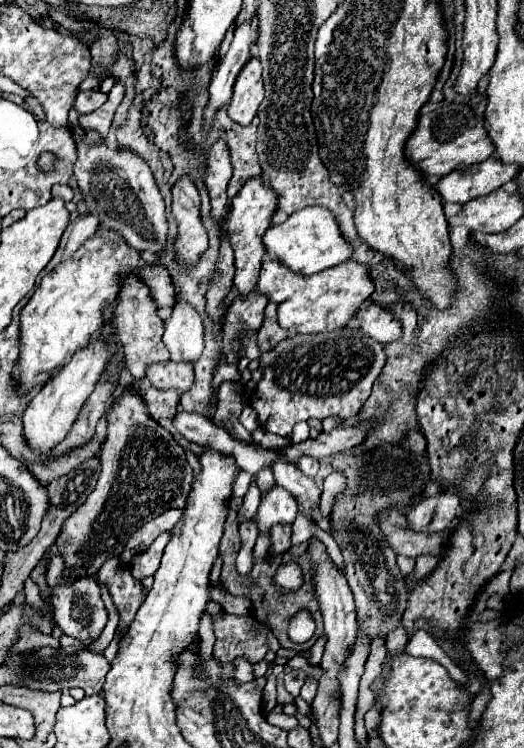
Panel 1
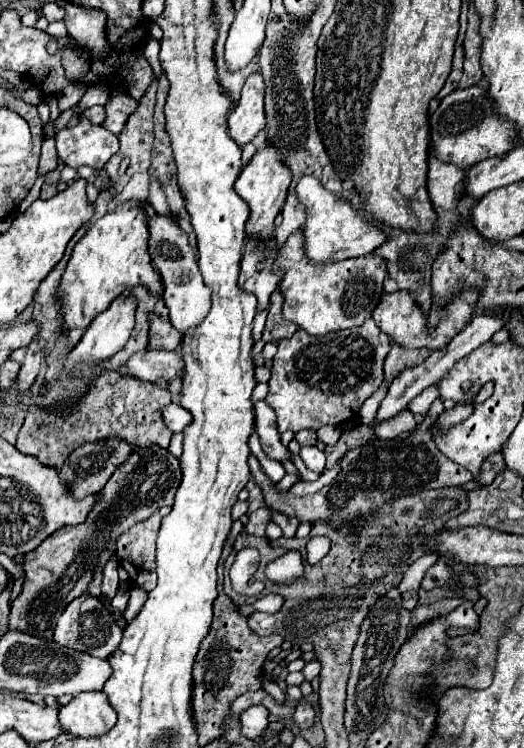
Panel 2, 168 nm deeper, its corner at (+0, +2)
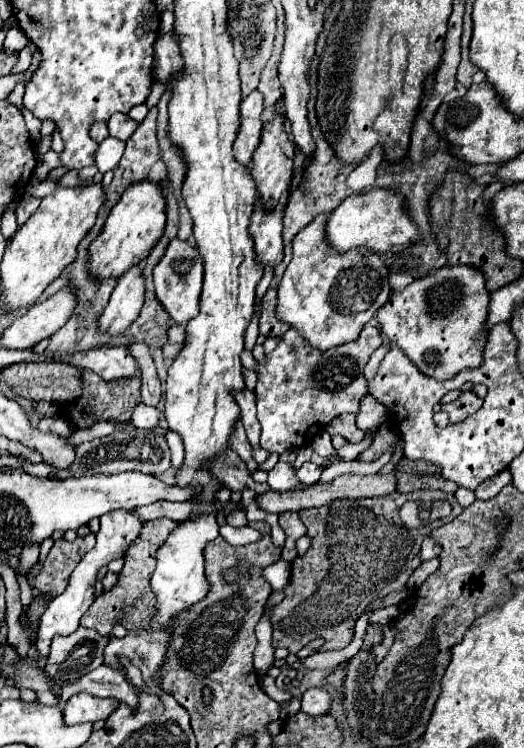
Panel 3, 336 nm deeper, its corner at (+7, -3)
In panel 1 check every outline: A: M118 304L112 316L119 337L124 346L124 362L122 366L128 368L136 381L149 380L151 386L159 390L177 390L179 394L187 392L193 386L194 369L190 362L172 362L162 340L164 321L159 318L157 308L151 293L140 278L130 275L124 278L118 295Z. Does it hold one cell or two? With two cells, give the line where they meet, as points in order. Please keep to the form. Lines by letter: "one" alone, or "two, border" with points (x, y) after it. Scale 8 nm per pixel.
A: two, border (169, 361), (150, 364), (145, 370), (144, 377)

